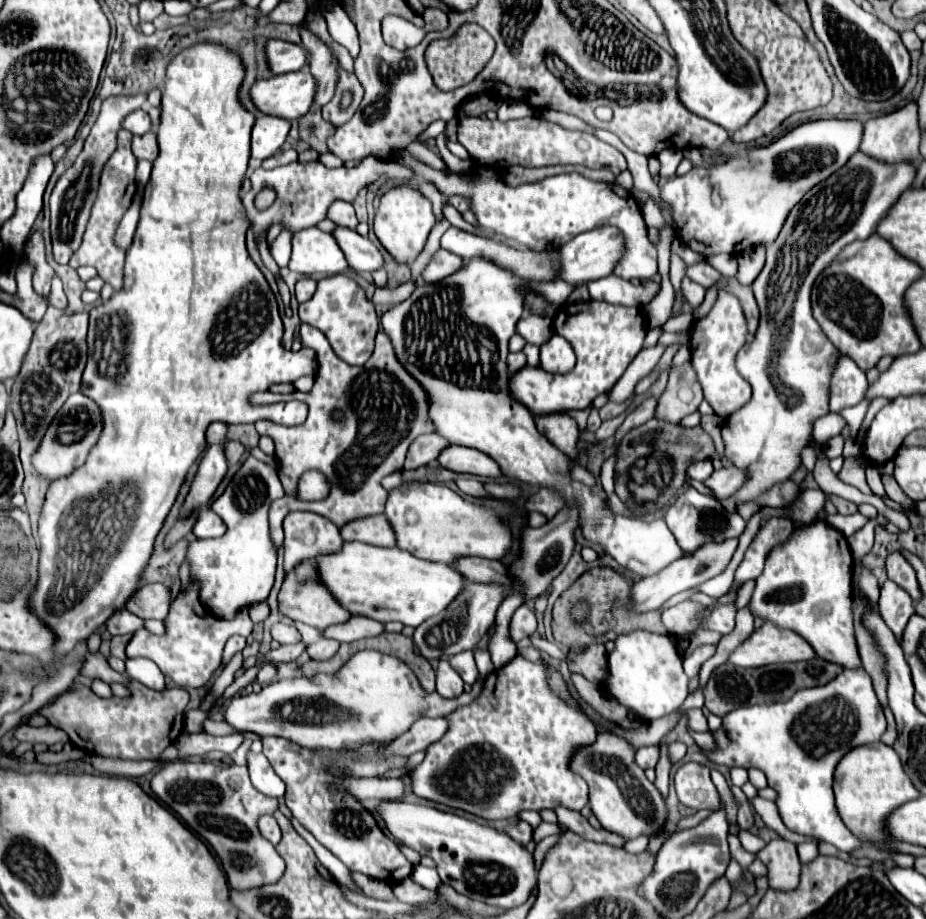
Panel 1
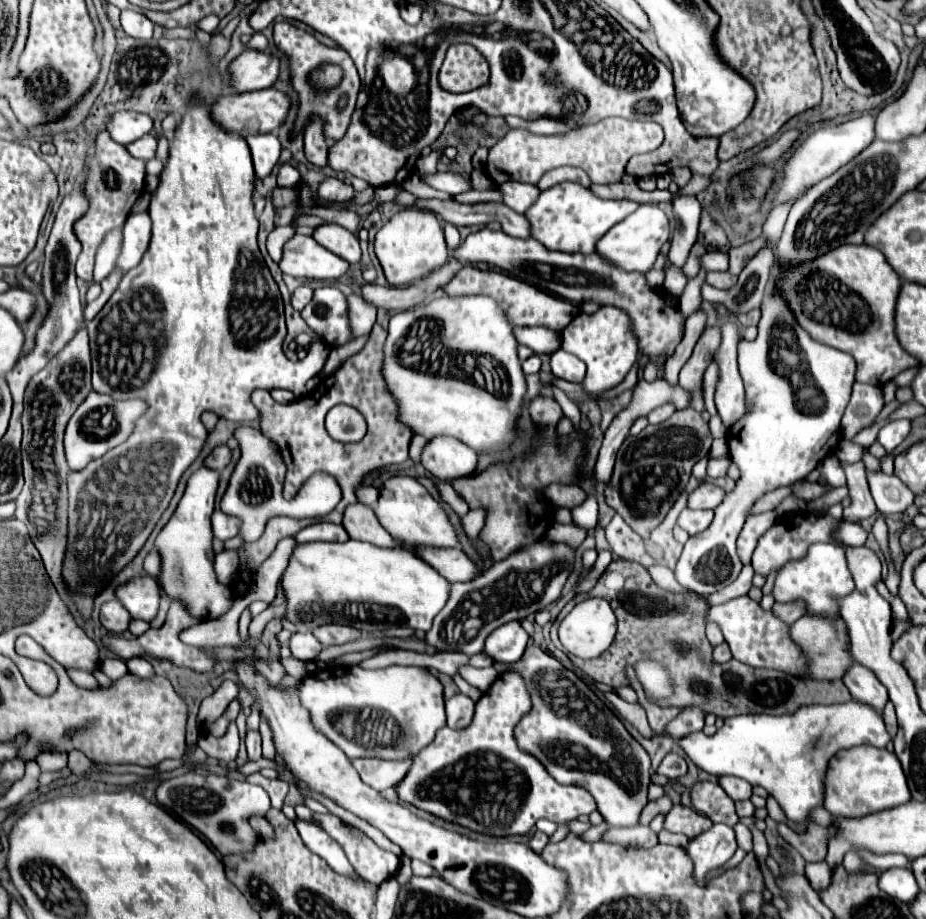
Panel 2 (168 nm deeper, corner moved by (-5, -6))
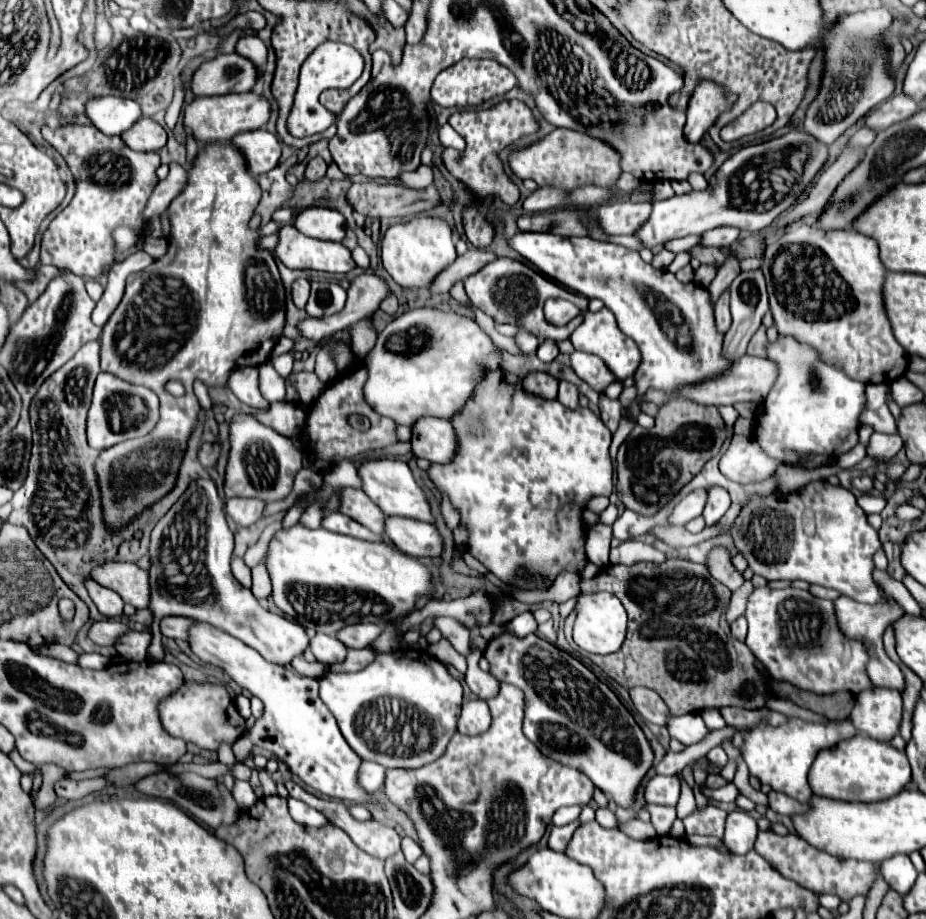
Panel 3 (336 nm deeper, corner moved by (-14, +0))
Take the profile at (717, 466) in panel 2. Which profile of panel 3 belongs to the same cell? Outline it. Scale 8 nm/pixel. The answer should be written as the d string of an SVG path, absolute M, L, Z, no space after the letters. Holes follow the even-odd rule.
M734 434L728 450L720 458L720 472L734 482L758 482L774 474L778 462L768 458L752 436Z

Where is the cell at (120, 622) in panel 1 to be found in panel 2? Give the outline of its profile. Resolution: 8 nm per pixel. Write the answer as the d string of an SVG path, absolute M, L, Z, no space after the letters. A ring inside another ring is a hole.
M111 600L111 602L105 602L105 604L101 606L99 620L101 620L101 624L103 624L109 632L121 634L121 632L127 630L131 616L129 616L129 612L125 612L125 608L123 608L121 602Z

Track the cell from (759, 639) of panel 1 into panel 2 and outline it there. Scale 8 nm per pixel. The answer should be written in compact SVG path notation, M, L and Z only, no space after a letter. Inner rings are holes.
M805 614L791 626L791 638L803 648L805 656L809 658L809 676L813 680L839 680L853 664L853 656L849 650L849 632L841 616Z

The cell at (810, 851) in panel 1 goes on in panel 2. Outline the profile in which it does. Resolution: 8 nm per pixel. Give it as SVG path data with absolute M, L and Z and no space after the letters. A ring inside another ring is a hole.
M825 862L807 864L807 868L805 868L805 876L807 876L811 888L813 888L817 894L823 892L825 888L829 888L829 884L831 884L831 872L833 872L833 870L831 870Z

